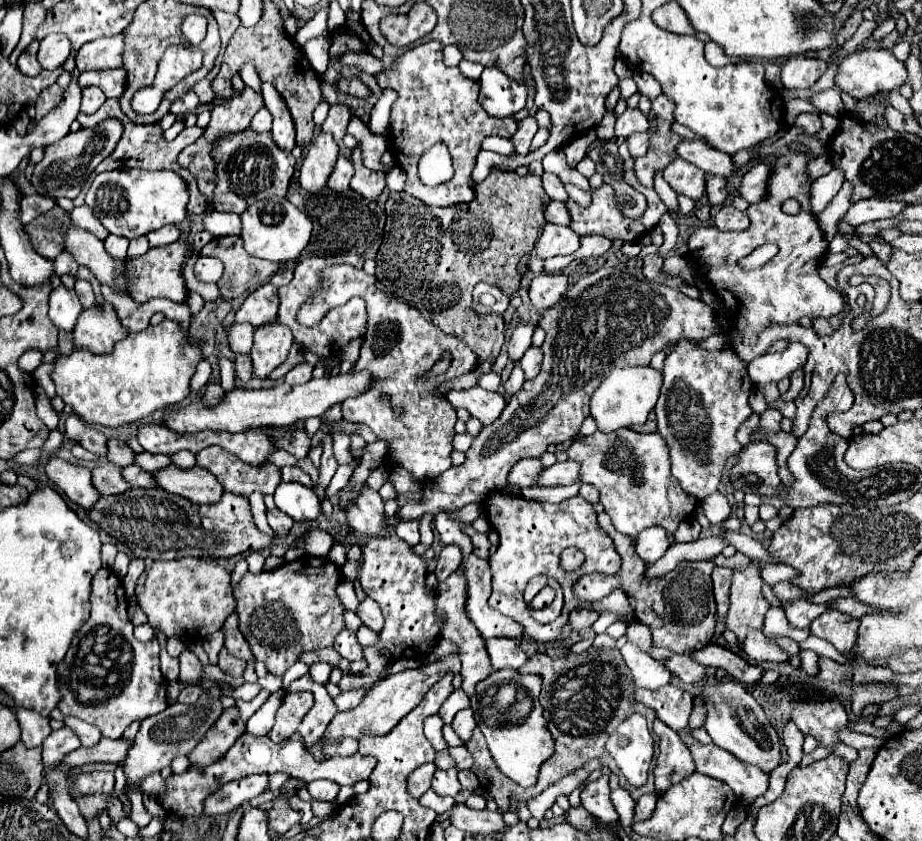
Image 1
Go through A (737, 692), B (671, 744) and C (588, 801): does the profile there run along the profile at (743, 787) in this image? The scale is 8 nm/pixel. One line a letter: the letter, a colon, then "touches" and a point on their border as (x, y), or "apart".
A: touches (740, 760)
B: touches (689, 751)
C: apart

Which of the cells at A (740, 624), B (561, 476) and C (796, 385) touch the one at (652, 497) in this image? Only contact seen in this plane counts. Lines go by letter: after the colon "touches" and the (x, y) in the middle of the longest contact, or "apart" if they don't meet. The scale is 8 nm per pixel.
A: apart
B: touches (578, 464)
C: apart

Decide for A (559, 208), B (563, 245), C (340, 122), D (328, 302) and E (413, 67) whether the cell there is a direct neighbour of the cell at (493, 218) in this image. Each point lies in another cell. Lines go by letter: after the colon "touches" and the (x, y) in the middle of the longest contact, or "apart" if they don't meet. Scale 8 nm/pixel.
A: touches (542, 211)
B: touches (538, 237)
C: apart
D: touches (427, 319)
E: touches (438, 205)

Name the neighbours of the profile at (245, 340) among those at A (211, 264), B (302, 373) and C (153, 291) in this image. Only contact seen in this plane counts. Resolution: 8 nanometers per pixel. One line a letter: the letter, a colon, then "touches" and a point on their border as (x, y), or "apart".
A: apart
B: apart
C: apart

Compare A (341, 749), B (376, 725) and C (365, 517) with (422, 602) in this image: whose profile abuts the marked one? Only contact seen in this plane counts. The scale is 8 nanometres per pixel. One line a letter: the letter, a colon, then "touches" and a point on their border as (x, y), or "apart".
A: apart
B: touches (376, 681)
C: touches (380, 535)

